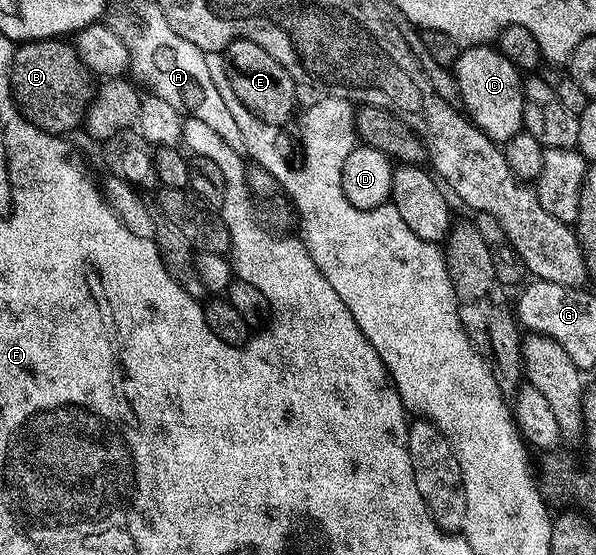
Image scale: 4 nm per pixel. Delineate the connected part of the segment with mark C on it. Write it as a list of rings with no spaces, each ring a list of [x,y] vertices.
[[[468,46],[460,53],[454,65],[457,88],[460,91],[459,103],[469,120],[488,135],[497,144],[503,146],[514,134],[524,131],[524,80],[521,69],[510,58],[503,56],[496,46]]]

